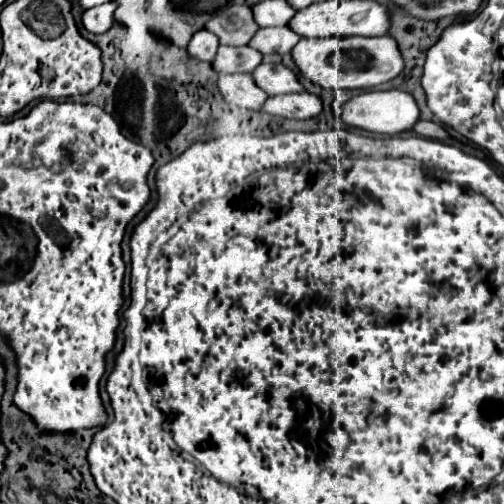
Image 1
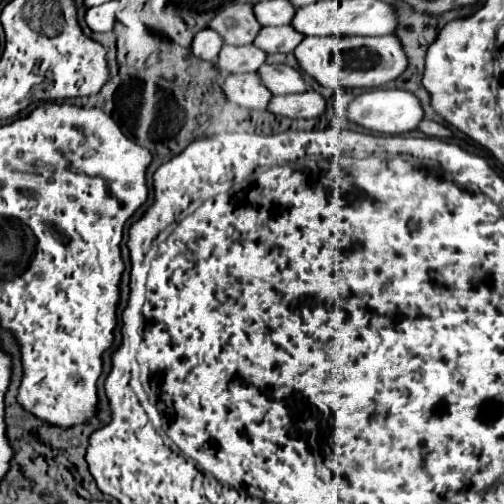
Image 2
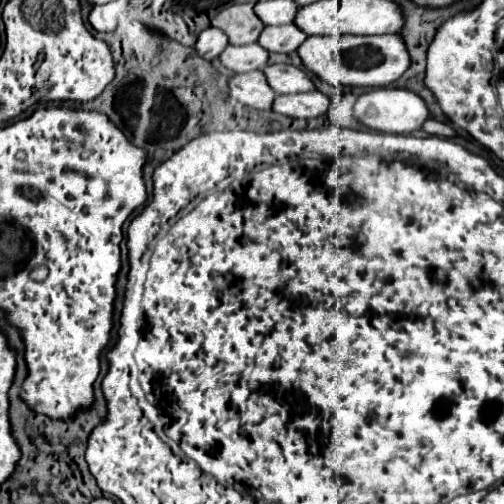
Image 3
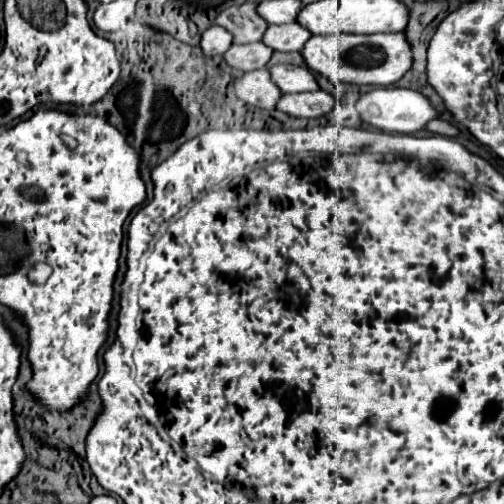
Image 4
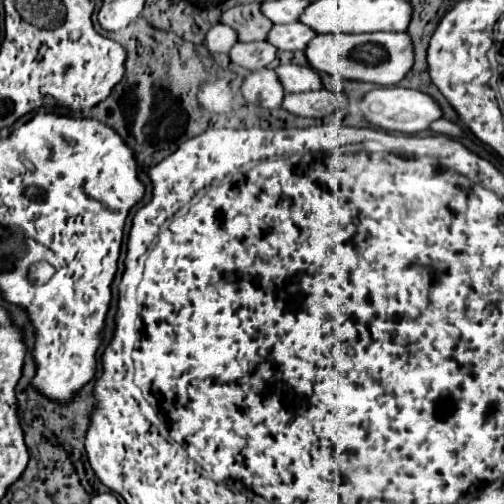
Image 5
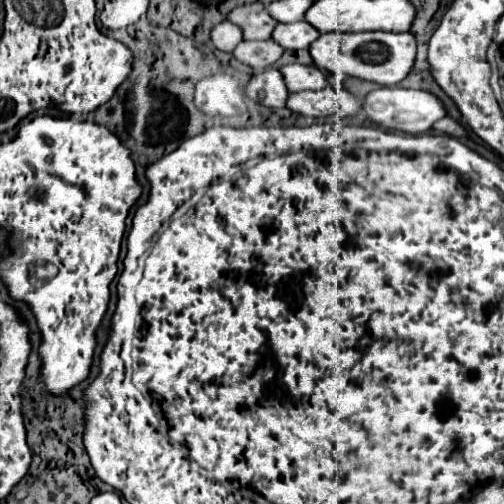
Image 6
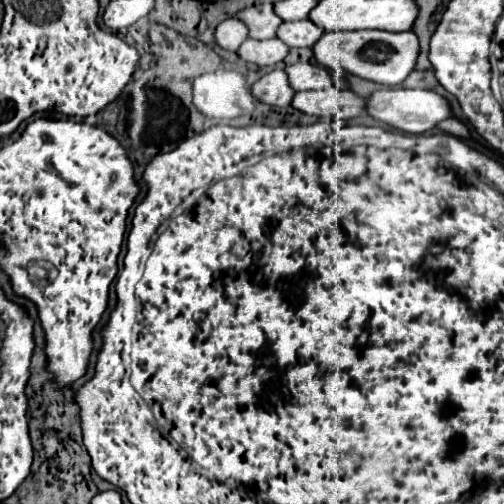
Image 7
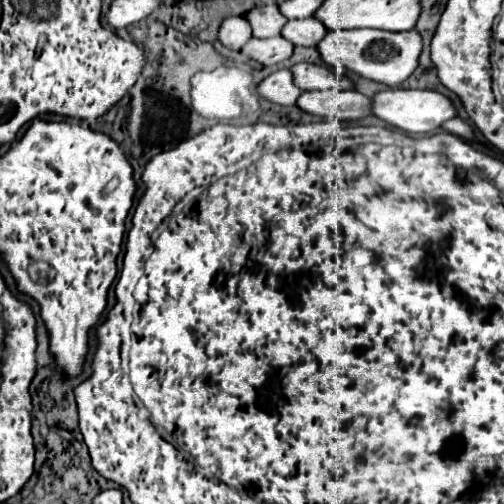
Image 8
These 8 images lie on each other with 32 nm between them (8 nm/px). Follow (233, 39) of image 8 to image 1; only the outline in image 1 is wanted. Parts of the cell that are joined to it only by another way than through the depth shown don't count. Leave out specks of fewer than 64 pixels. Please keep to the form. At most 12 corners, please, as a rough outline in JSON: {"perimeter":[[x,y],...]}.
{"perimeter":[[198,30],[186,52],[212,62],[218,40],[212,32]]}

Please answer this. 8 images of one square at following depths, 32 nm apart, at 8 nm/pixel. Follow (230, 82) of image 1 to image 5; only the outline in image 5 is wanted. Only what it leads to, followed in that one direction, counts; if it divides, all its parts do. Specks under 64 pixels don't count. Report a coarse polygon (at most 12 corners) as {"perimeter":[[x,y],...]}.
{"perimeter":[[270,68],[246,74],[240,94],[278,108],[284,90]]}

